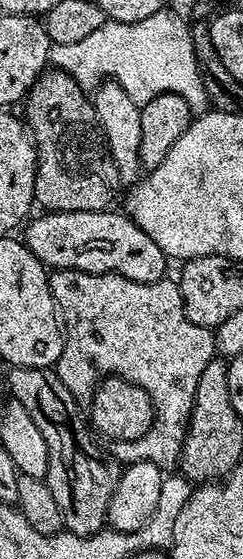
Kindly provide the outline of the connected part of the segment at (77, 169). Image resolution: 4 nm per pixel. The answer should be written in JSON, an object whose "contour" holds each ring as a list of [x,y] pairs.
{"contour":[[[47,69],[34,81],[34,87],[24,99],[24,122],[38,151],[38,167],[34,181],[34,200],[46,212],[92,212],[105,210],[114,198],[114,189],[120,186],[118,169],[106,147],[106,138],[98,127],[91,95],[82,85],[62,70]]]}

